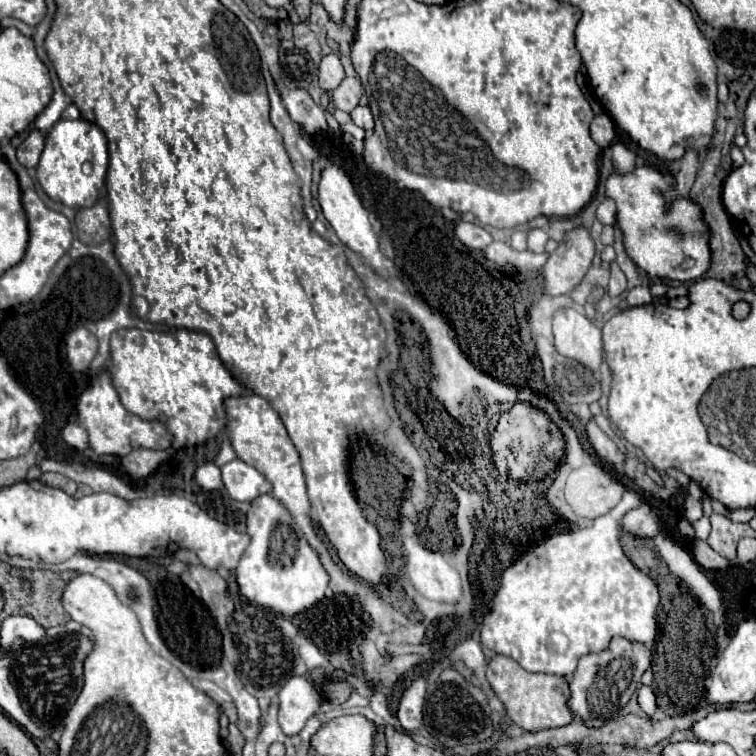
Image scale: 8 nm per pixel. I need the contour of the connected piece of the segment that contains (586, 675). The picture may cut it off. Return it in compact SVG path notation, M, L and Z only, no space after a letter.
M615 637L607 651L581 657L573 681L569 683L571 697L567 705L571 707L571 713L587 723L587 727L603 727L607 719L615 719L619 711L629 703L631 695L639 687L641 675L647 671L649 665L651 651L645 649L641 643L631 643L621 637Z

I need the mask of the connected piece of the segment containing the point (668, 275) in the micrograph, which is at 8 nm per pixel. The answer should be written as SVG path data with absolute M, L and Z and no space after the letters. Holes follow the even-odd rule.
M637 163L629 173L617 173L615 169L605 181L605 197L617 205L617 225L623 231L625 253L633 259L648 277L693 281L711 267L711 231L703 219L701 205L683 197L667 203L663 191L671 187L671 181L651 165ZM683 257L691 257L695 265L691 269L679 269Z

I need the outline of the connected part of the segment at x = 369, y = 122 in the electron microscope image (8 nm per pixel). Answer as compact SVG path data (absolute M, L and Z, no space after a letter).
M355 107L353 111L351 111L351 119L353 119L353 123L355 125L359 125L359 127L363 127L367 133L371 133L373 131L373 115L371 115L371 109L369 107Z

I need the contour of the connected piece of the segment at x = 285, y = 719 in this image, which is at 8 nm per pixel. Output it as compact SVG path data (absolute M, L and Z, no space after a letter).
M291 677L289 683L277 695L279 725L287 735L295 735L303 729L307 719L319 711L323 697L305 677Z

